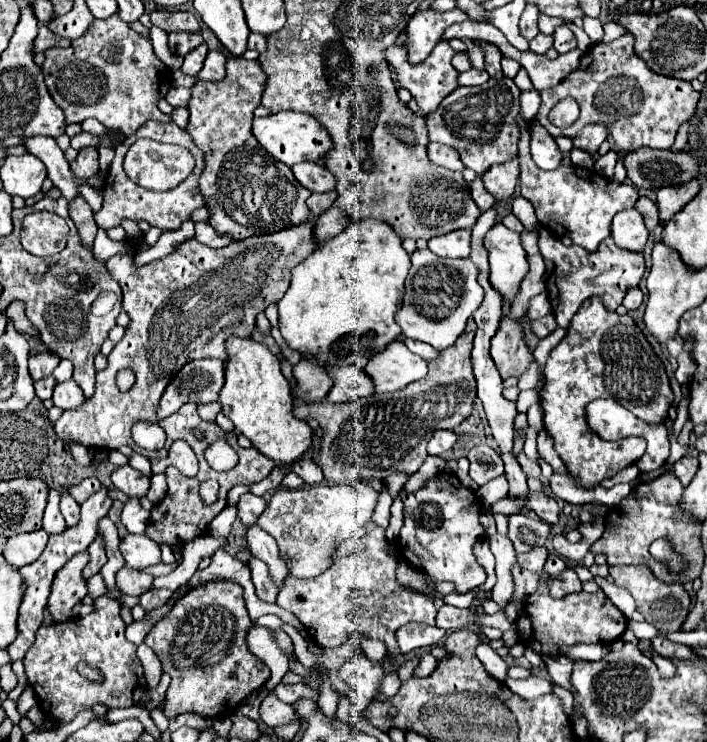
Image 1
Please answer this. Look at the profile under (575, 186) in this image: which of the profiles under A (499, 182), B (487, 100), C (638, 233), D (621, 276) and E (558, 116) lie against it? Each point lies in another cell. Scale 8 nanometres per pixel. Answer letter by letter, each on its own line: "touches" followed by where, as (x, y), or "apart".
A: touches (519, 167)
B: touches (519, 136)
C: touches (615, 215)
D: touches (587, 249)
E: apart

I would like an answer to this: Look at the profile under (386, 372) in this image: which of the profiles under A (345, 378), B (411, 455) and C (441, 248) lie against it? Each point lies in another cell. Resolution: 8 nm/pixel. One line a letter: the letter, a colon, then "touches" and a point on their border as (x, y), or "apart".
A: touches (370, 378)
B: touches (407, 385)
C: apart

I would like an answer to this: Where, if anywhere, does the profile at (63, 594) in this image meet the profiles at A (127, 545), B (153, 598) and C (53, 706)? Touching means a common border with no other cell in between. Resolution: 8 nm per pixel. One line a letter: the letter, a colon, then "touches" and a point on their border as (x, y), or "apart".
A: apart
B: apart
C: touches (62, 621)

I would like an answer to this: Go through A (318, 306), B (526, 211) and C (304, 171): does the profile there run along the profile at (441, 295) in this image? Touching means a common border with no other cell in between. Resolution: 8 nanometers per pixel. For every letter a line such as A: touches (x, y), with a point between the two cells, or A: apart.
A: touches (402, 296)
B: apart
C: apart

